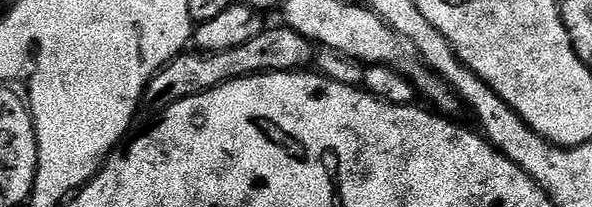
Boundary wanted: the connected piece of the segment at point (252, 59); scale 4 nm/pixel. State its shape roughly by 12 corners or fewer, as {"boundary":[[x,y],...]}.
{"boundary":[[268,26],[245,45],[178,55],[143,103],[161,112],[247,75],[313,63],[301,33]]}

